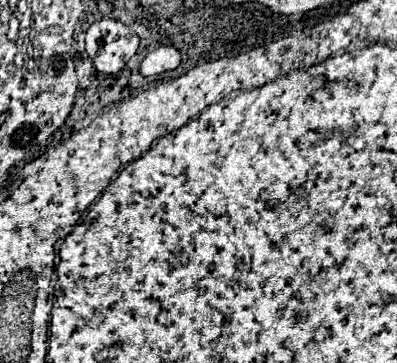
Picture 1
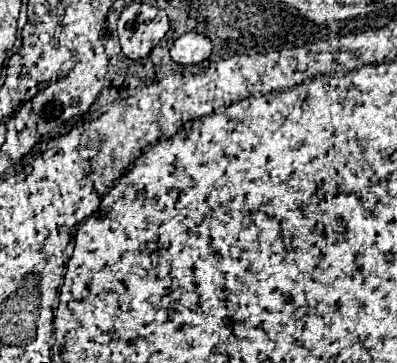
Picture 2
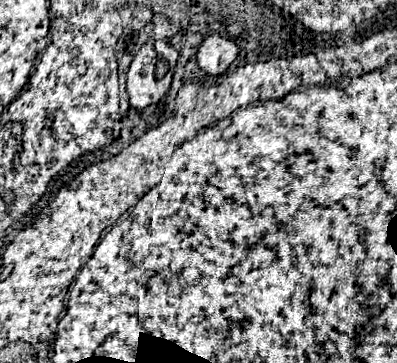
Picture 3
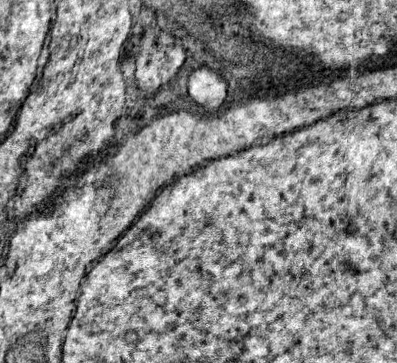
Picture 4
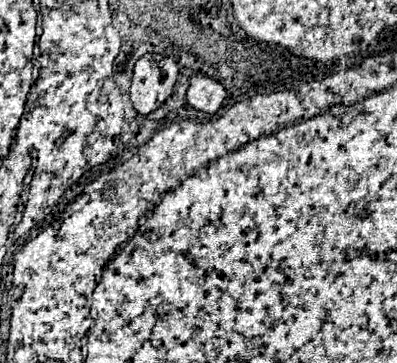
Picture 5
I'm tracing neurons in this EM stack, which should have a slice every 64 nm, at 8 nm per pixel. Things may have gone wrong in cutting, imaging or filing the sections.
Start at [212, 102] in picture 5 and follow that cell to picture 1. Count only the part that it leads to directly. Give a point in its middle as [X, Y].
[160, 60]

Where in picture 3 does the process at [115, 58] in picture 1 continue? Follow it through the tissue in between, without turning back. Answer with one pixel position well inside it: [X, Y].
[142, 89]

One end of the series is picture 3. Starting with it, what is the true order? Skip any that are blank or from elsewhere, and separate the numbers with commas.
3, 5, 4, 2, 1

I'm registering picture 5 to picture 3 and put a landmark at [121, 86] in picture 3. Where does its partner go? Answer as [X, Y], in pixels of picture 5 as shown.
[124, 101]

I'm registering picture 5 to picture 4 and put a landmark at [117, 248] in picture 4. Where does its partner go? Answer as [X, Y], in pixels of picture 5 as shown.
[126, 251]

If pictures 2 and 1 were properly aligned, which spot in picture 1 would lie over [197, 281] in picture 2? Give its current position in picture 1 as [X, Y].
[191, 290]

